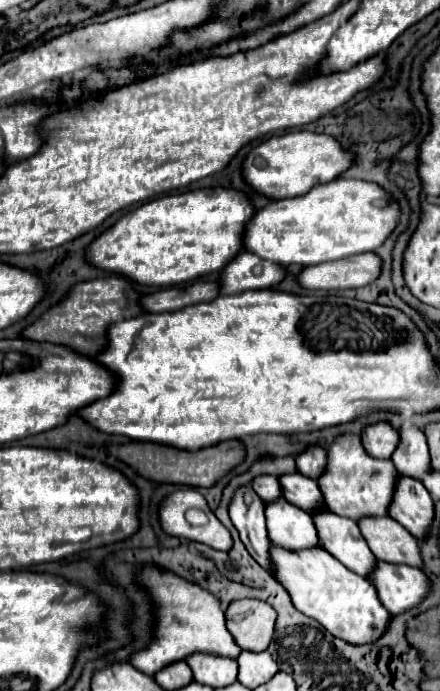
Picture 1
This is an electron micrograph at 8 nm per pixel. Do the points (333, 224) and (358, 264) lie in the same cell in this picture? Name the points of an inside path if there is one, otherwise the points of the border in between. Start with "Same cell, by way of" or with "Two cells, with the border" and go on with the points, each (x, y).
Two cells, with the border (304, 267), (317, 265), (318, 263), (327, 263), (329, 260), (343, 259), (345, 256), (359, 255), (361, 252), (373, 252)

